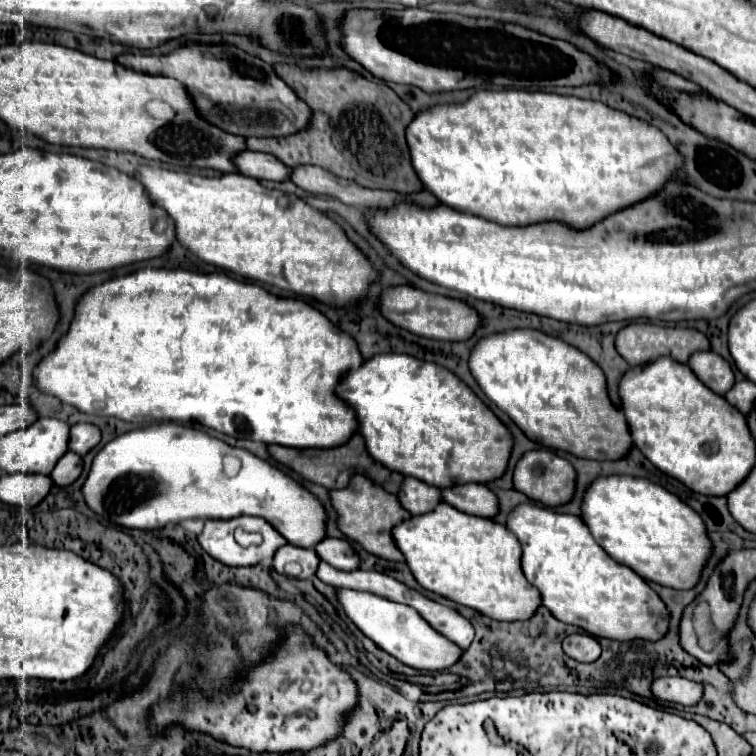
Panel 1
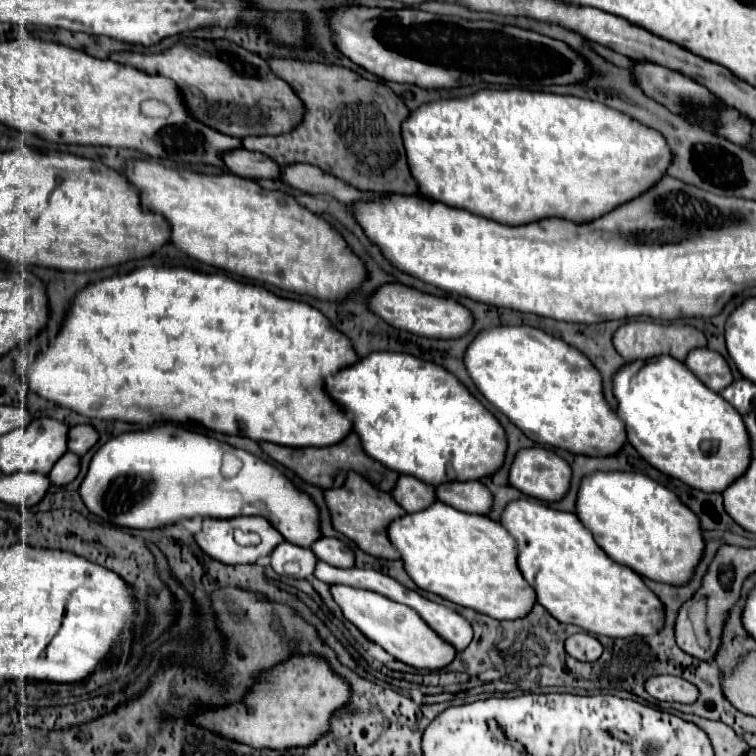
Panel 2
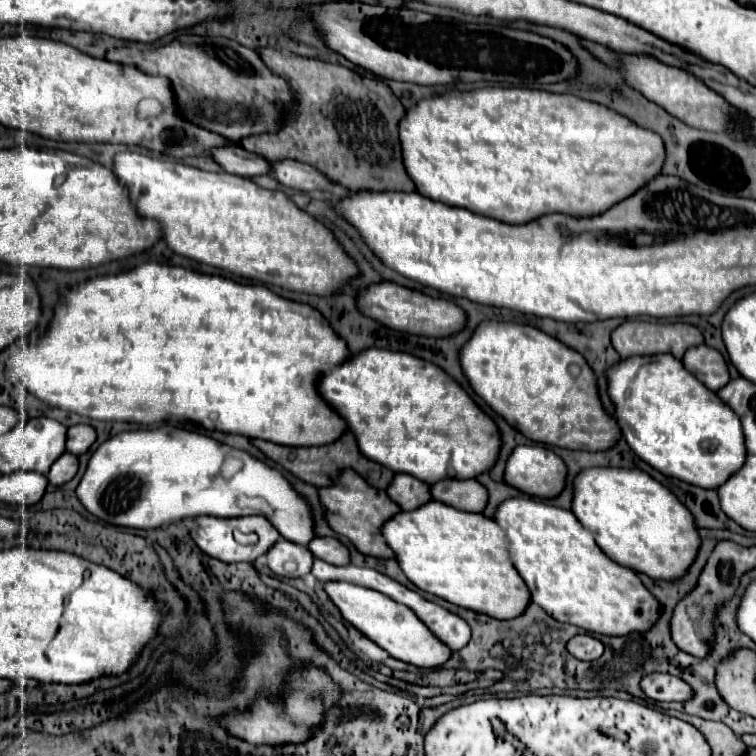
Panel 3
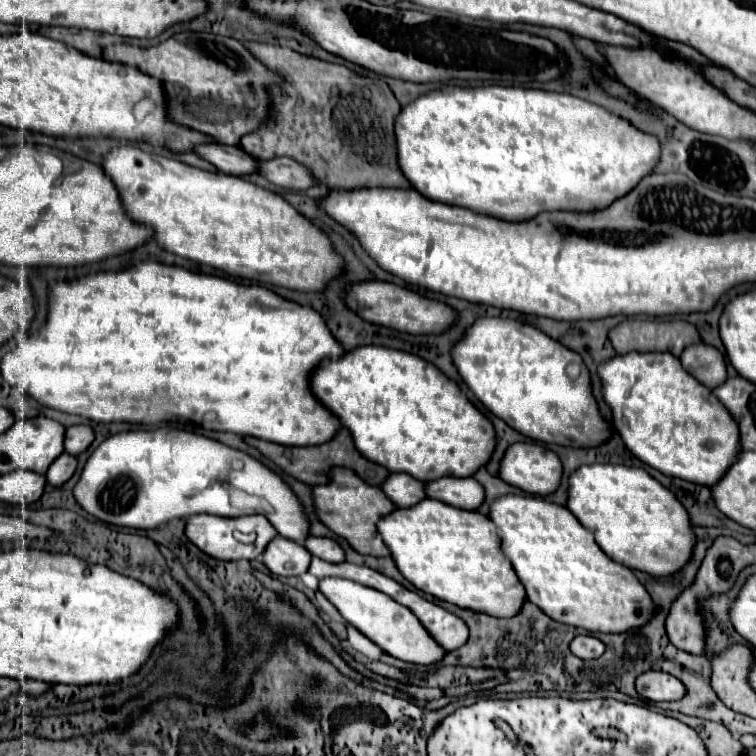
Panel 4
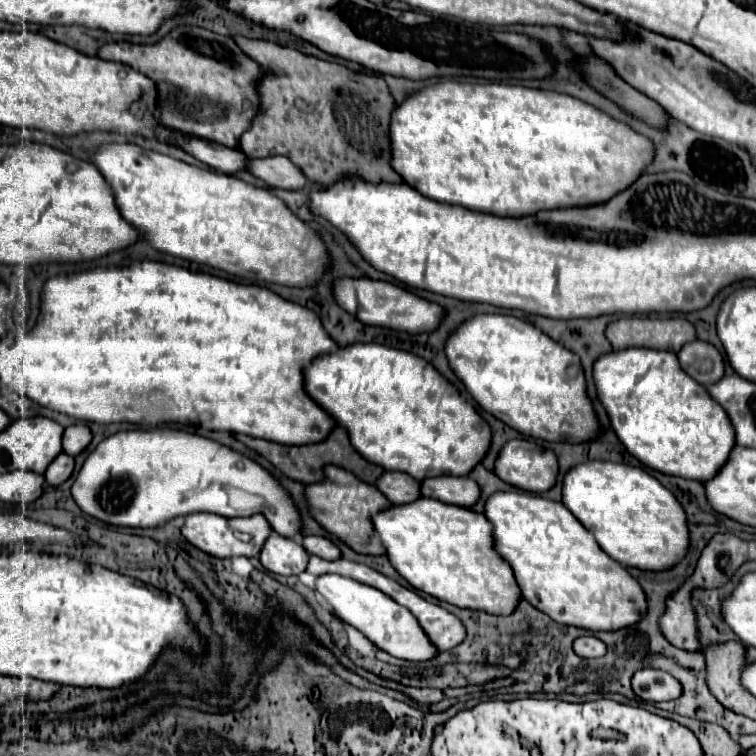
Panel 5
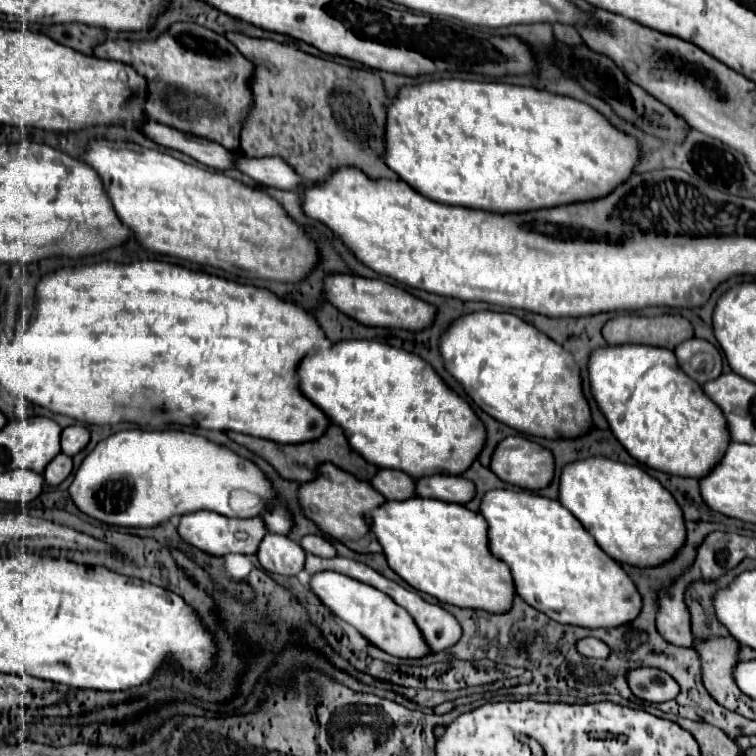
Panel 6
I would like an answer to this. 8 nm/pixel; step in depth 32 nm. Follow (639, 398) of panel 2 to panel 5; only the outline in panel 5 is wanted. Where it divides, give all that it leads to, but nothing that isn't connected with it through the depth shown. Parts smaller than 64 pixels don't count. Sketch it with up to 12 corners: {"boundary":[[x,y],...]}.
{"boundary":[[610,352],[594,378],[642,464],[704,484],[736,444],[674,352]]}

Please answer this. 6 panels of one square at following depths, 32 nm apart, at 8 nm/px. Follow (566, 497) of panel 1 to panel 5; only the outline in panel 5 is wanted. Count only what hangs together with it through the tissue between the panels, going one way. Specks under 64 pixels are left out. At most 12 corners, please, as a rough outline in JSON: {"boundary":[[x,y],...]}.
{"boundary":[[510,440],[496,476],[548,492],[558,458],[530,440]]}

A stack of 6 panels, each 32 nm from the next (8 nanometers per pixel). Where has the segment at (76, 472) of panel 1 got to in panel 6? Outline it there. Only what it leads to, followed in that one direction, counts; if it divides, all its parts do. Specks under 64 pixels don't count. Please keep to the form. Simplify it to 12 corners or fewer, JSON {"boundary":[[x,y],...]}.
{"boundary":[[58,454],[44,470],[44,480],[58,486],[72,472],[72,458]]}

